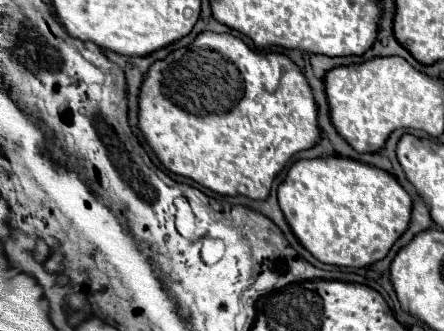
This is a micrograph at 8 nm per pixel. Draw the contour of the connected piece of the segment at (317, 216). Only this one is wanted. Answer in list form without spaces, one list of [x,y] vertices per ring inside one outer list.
[[[342,156],[292,164],[278,188],[278,202],[292,232],[314,258],[348,268],[362,268],[382,260],[408,228],[412,210],[412,198],[394,176]]]

